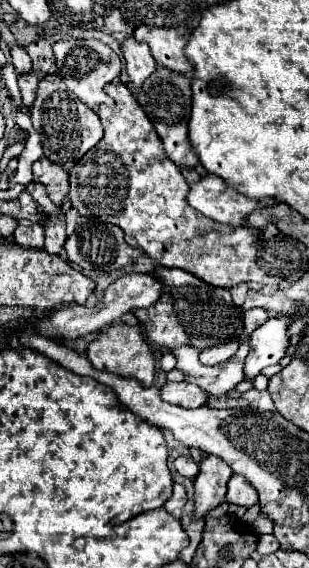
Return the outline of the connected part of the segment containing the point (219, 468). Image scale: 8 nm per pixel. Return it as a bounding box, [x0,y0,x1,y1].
[195,456,233,518]

